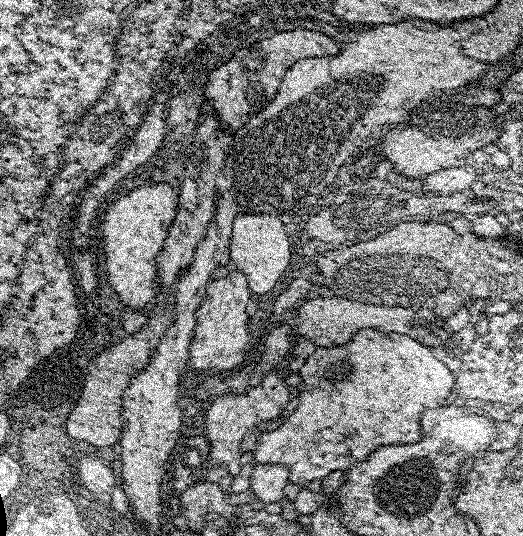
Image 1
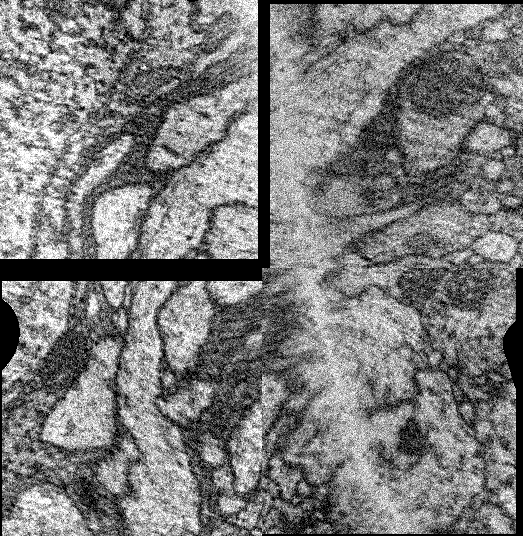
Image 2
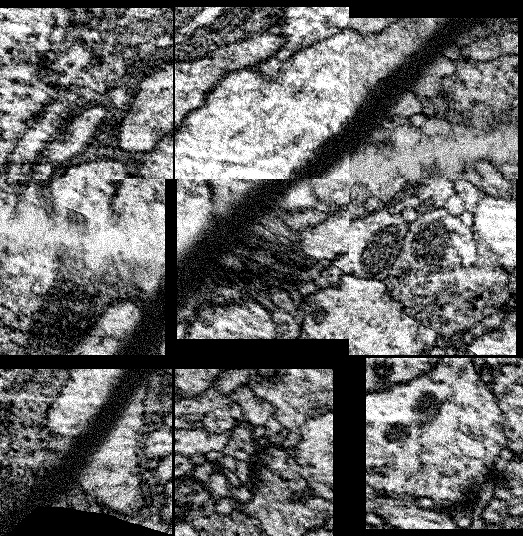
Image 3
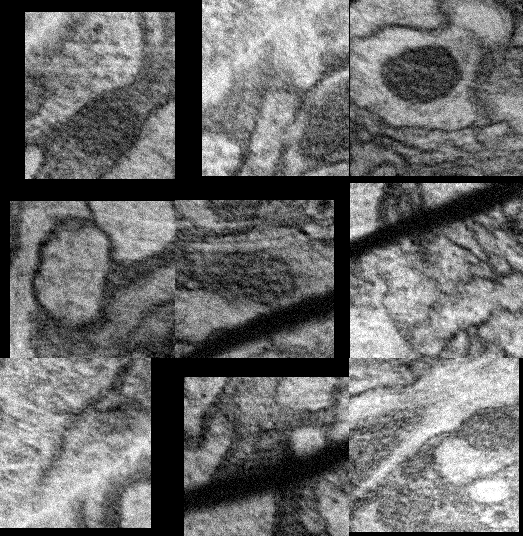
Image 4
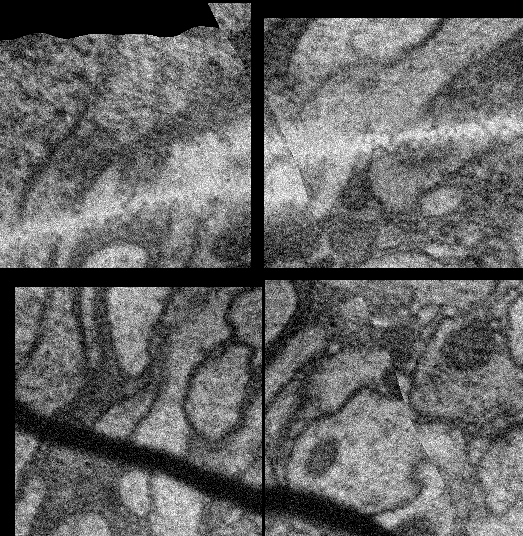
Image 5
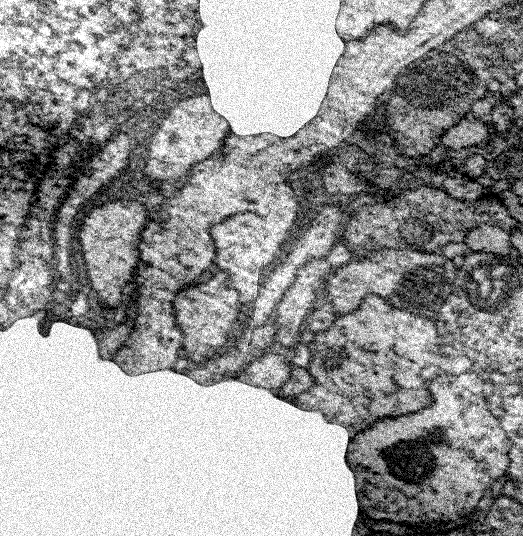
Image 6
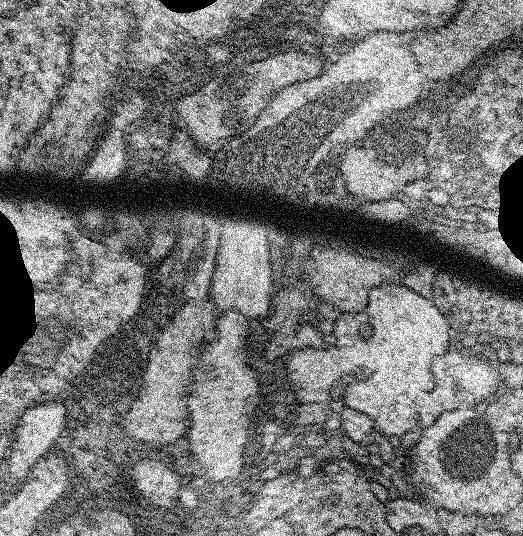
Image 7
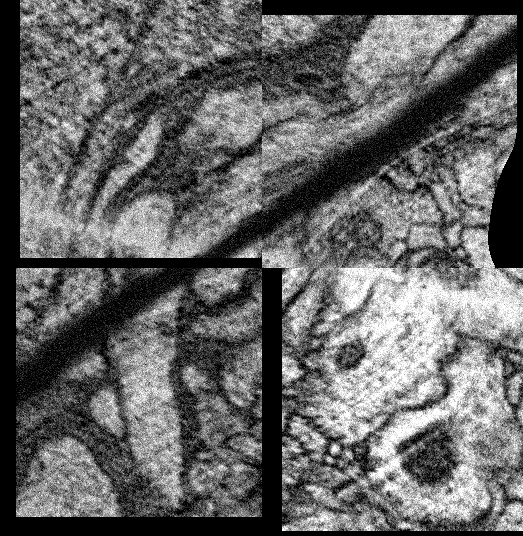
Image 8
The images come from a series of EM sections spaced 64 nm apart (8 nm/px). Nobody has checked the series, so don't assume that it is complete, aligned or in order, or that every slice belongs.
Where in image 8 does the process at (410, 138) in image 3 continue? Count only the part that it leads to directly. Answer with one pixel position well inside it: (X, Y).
(417, 158)

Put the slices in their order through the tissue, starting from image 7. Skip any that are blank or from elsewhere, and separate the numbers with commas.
7, 1, 4, 5, 8, 6, 2, 3

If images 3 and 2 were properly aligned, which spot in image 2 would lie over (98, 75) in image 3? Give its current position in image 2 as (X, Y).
(118, 114)

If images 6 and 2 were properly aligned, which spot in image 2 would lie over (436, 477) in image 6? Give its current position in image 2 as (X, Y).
(410, 483)

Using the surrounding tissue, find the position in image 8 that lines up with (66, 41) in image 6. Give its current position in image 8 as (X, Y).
(98, 14)

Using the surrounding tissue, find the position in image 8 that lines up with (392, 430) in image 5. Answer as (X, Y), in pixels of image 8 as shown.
(412, 324)

